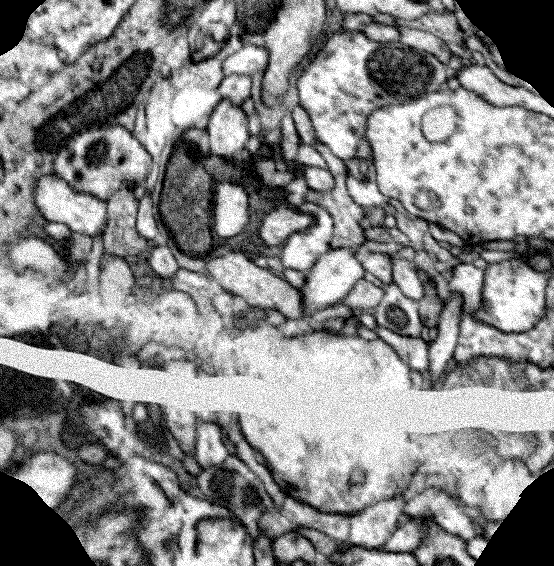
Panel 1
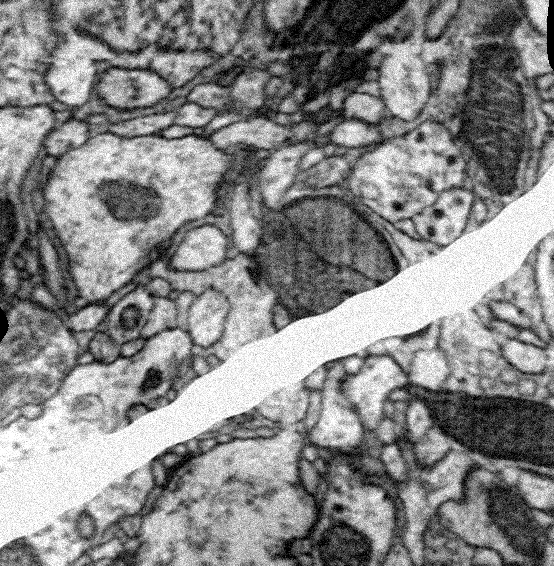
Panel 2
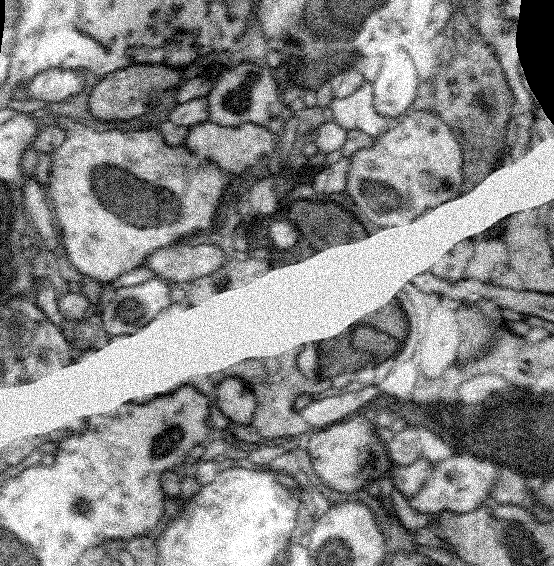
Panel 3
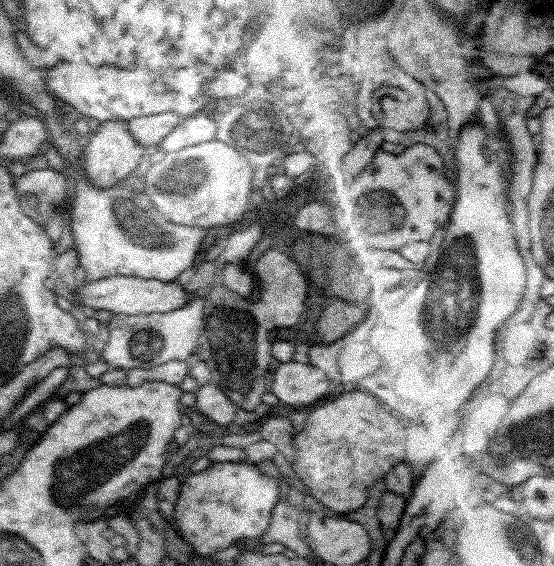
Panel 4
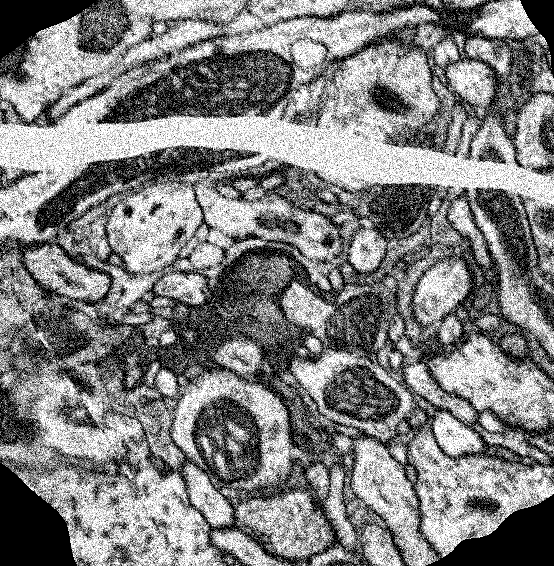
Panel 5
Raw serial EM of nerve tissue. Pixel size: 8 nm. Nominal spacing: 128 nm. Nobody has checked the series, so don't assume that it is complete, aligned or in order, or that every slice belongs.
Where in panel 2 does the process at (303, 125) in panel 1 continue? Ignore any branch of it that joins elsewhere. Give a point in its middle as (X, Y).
(392, 456)

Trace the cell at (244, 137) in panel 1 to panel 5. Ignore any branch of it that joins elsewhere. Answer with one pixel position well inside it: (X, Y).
(368, 248)

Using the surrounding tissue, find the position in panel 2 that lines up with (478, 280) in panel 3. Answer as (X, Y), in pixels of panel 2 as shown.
(492, 299)

